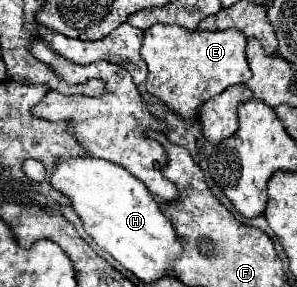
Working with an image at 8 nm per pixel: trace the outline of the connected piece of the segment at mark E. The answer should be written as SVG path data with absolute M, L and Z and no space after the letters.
M152 25L144 31L144 41L140 49L142 59L148 65L148 79L146 89L148 93L160 97L168 109L174 109L186 119L194 119L198 115L200 105L228 89L236 83L246 83L250 79L250 67L246 61L246 37L238 29L226 29L226 31L188 31L178 25Z

